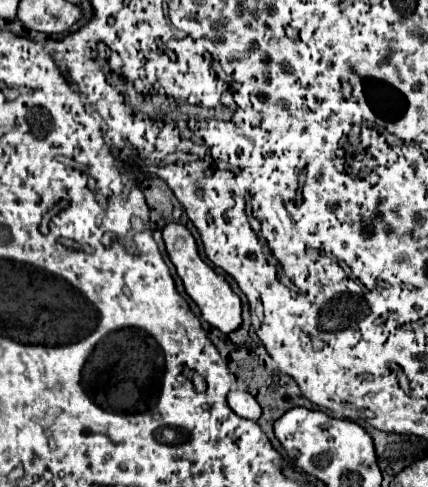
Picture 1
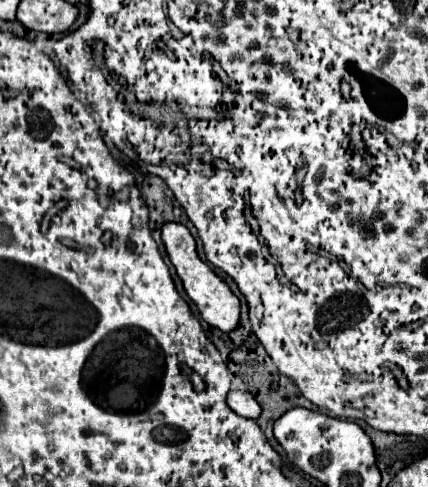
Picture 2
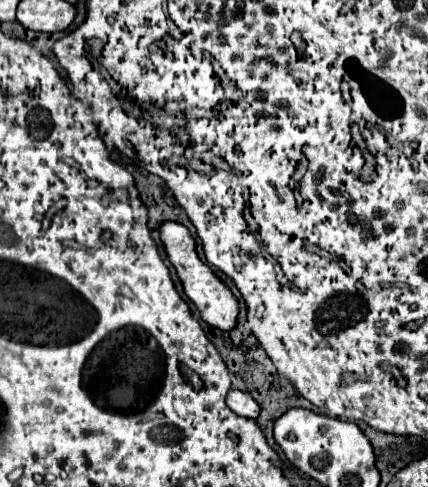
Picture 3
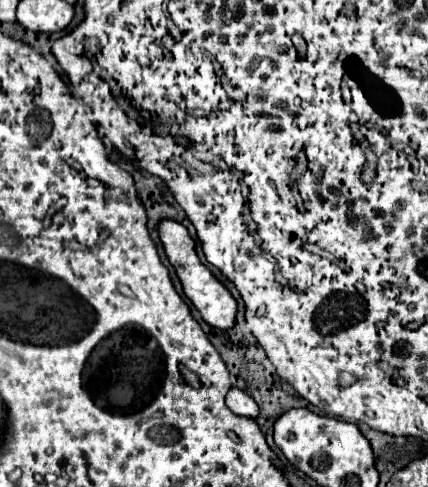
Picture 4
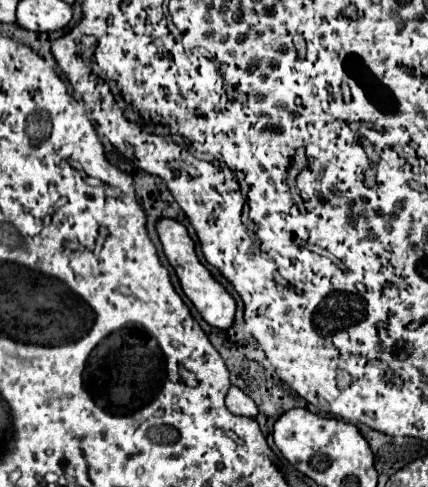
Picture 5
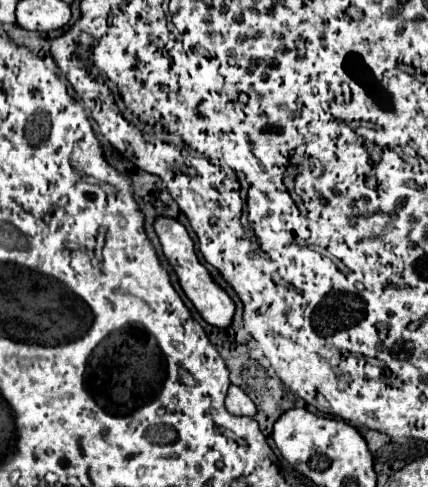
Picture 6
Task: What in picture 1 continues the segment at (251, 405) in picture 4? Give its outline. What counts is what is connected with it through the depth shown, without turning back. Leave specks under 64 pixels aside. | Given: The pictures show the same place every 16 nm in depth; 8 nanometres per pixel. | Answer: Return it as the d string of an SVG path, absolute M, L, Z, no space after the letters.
M234 390L228 394L228 406L242 418L250 418L250 420L258 420L262 414L260 404L254 400L254 396L250 392L240 392Z

